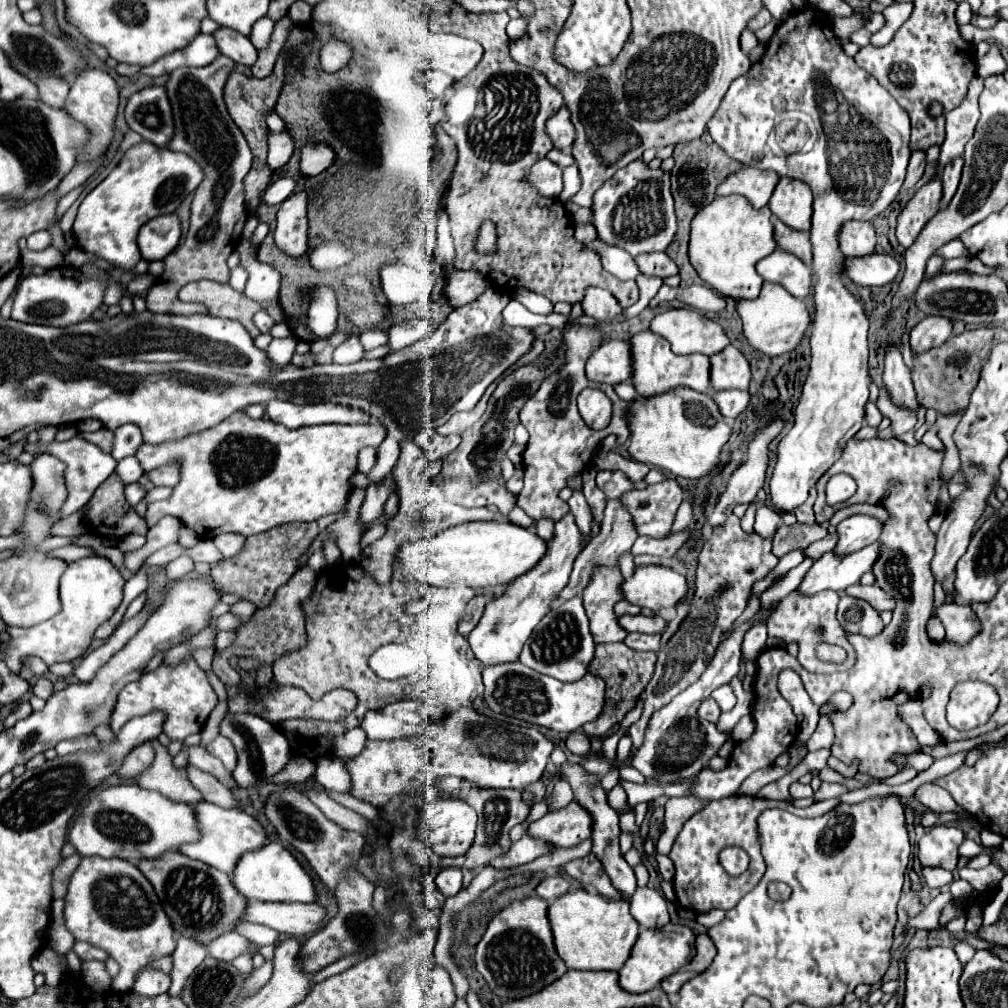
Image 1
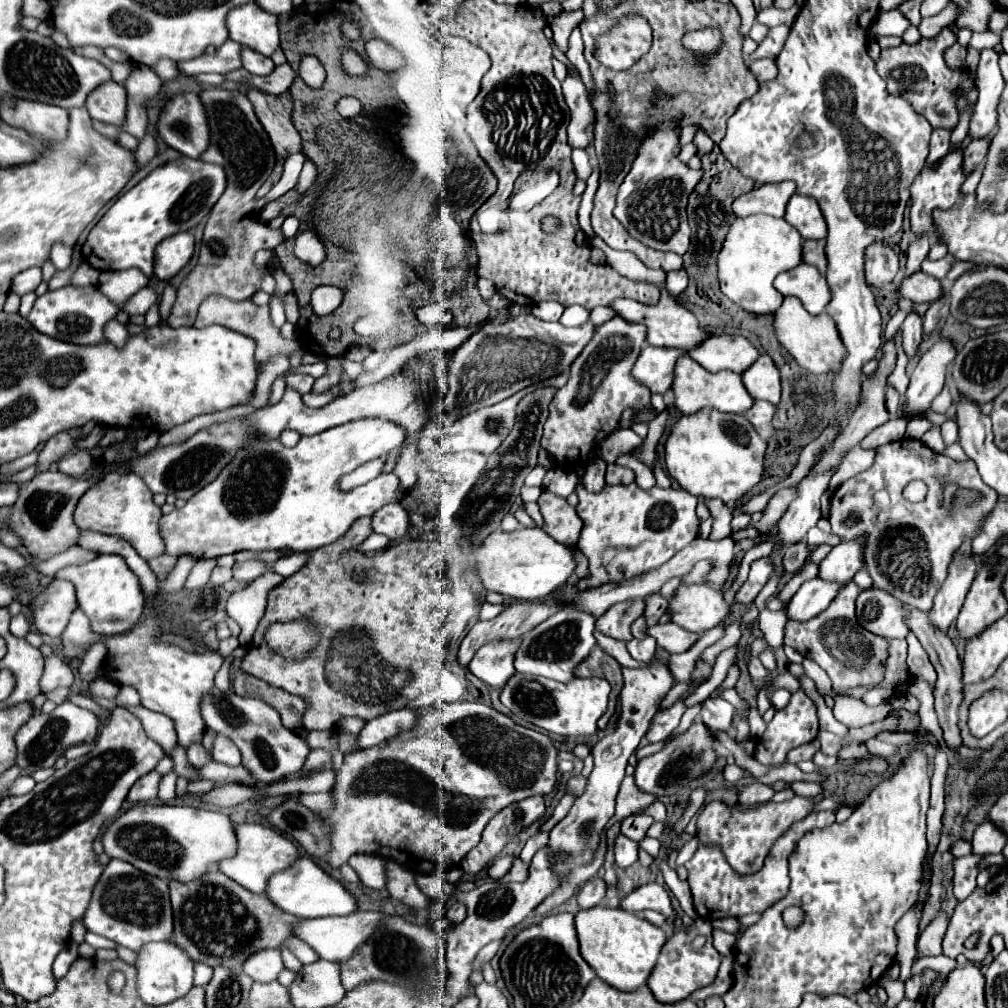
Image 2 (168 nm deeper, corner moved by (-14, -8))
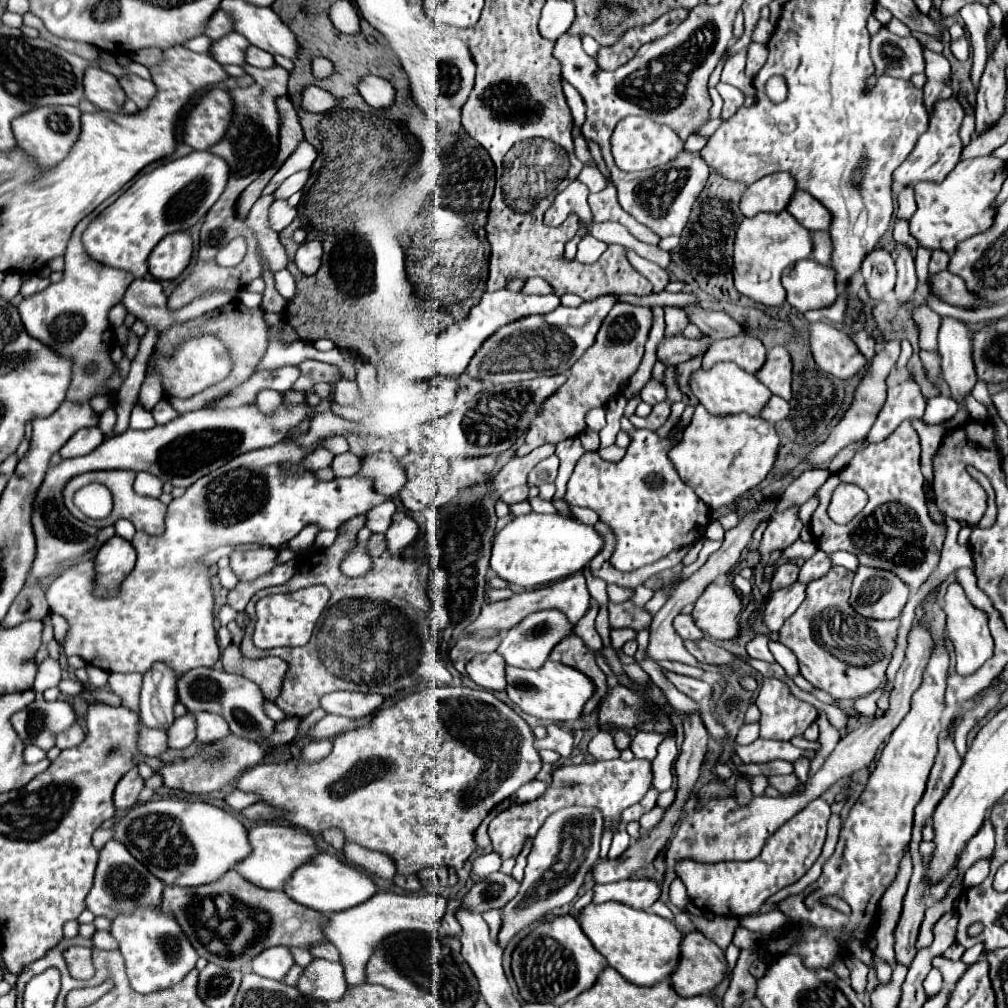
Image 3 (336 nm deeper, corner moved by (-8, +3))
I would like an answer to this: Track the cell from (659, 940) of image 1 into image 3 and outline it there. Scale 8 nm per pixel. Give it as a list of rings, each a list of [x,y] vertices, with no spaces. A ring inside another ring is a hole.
[[[691,931],[681,939],[679,965],[671,973],[669,983],[679,997],[693,997],[723,981],[725,955],[723,951],[699,931]]]

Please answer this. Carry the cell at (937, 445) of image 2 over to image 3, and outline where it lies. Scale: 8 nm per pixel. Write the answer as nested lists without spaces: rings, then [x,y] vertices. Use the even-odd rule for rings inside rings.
[[[909,375],[895,389],[887,391],[887,401],[885,401],[875,425],[867,433],[865,445],[883,441],[905,419],[921,419],[923,415],[925,415],[925,397],[921,393],[919,383],[913,379],[913,375]]]

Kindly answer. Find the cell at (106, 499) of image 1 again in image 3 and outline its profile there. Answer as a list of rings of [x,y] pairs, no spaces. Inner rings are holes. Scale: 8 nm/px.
[[[127,469],[89,471],[89,473],[85,473],[85,475],[77,475],[77,477],[73,477],[73,479],[69,481],[69,485],[65,487],[65,491],[63,491],[63,501],[65,501],[67,509],[69,509],[77,519],[81,519],[81,521],[87,523],[87,525],[93,525],[93,527],[107,527],[107,525],[113,525],[117,519],[129,519],[129,521],[135,525],[137,531],[143,531],[143,533],[147,533],[147,535],[151,535],[151,537],[159,537],[159,535],[165,531],[163,519],[165,519],[167,505],[163,505],[159,499],[137,495],[137,493],[133,491],[135,475],[137,475],[135,471],[127,471]],[[89,483],[101,483],[101,485],[105,485],[105,487],[111,491],[111,495],[113,495],[113,511],[111,511],[109,517],[105,517],[105,519],[101,519],[101,521],[95,521],[95,519],[85,517],[85,515],[73,505],[73,495],[75,495],[81,487],[85,487],[85,485],[89,485]]]

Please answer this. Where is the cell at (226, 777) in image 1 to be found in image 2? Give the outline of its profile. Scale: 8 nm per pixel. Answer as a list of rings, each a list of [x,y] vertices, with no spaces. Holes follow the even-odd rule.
[[[197,740],[195,744],[191,744],[191,748],[187,748],[187,760],[195,768],[199,768],[199,766],[203,766],[203,764],[207,764],[211,760],[211,756],[205,752],[201,740]]]

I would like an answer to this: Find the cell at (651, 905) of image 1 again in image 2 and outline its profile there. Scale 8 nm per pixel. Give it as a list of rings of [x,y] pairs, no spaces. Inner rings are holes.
[[[657,882],[645,884],[635,888],[631,894],[619,900],[619,908],[627,912],[643,912],[643,910],[655,910],[665,914],[673,922],[673,908],[671,908],[671,898],[669,890]]]

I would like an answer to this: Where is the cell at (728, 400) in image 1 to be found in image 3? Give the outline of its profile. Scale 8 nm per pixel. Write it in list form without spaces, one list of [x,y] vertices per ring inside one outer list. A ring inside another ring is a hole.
[[[775,395],[761,409],[761,417],[765,421],[769,421],[769,423],[777,423],[777,421],[785,419],[787,415],[789,415],[789,403],[785,399],[781,399],[781,397],[775,397]]]

